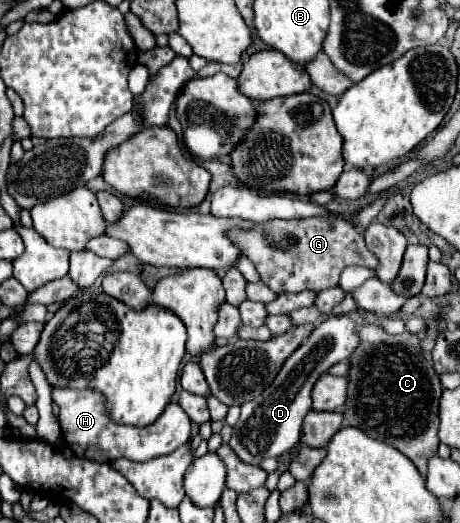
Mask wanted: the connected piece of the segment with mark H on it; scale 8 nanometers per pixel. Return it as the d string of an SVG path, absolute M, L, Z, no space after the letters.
M53 388L53 402L59 406L61 432L75 456L91 458L95 462L113 462L117 458L129 458L135 462L145 462L155 456L171 454L175 448L191 438L191 420L185 416L183 408L175 402L167 404L163 416L159 416L149 426L125 426L109 418L105 408L105 398L101 392L85 388Z

